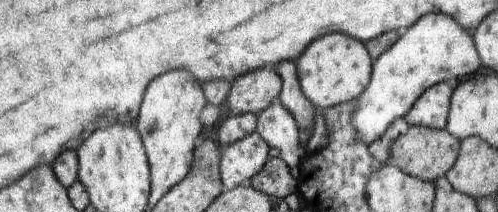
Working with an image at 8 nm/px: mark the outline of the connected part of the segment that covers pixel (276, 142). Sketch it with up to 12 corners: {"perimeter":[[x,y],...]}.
{"perimeter":[[279,98],[257,114],[256,132],[289,169],[306,151]]}

